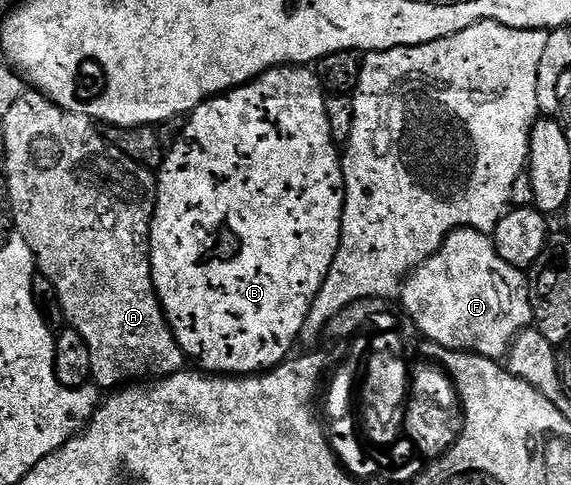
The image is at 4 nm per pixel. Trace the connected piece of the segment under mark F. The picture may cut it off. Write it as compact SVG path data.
M462 227L459 231L451 231L444 239L444 243L434 254L417 267L402 284L402 290L398 296L399 302L404 302L404 311L412 318L412 323L425 336L427 342L435 343L437 347L445 347L451 351L470 351L474 355L481 355L487 359L503 360L512 348L516 336L532 323L532 296L528 290L528 281L525 272L518 267L512 267L506 261L500 259L496 252L496 244L485 232L471 231L468 227Z

